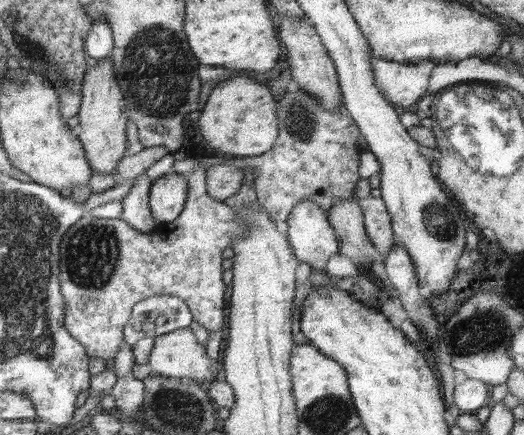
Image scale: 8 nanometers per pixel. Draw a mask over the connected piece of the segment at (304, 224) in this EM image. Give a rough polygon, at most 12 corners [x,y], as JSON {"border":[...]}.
{"border":[[315,200],[288,219],[300,262],[327,272],[338,232]]}

